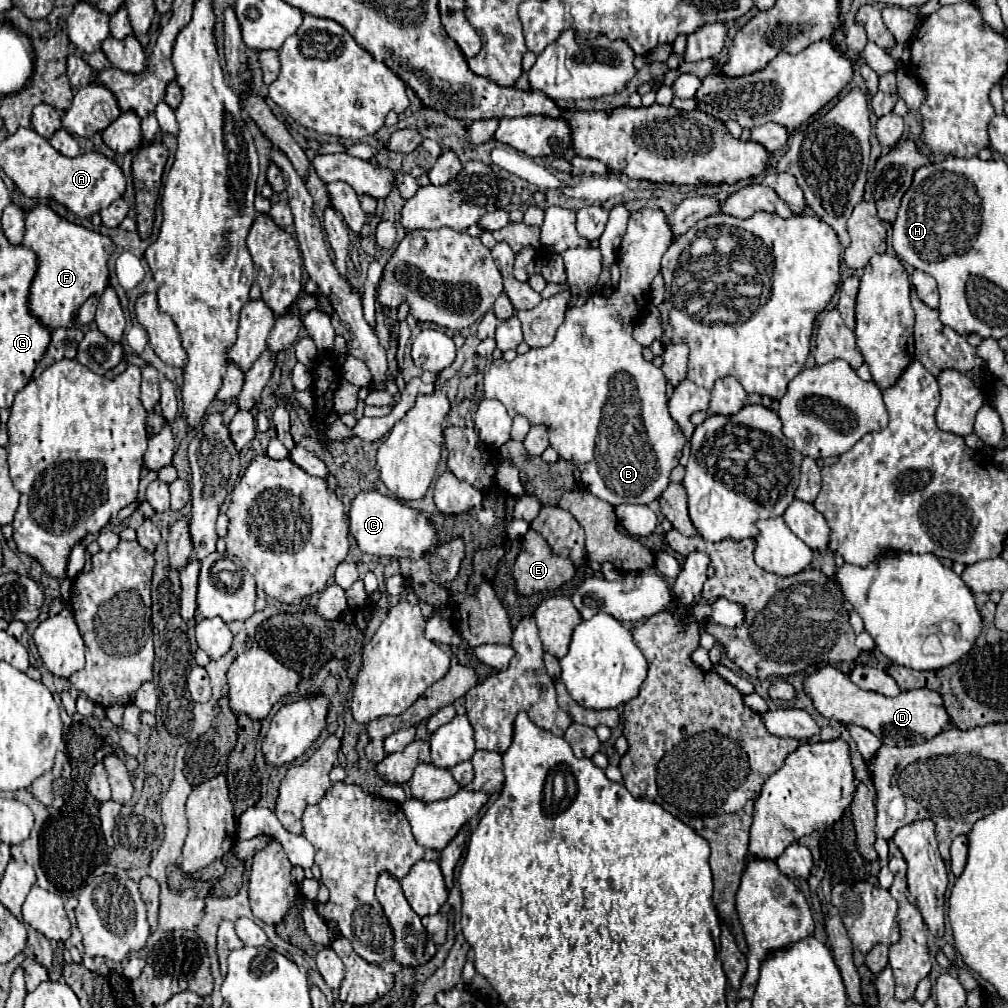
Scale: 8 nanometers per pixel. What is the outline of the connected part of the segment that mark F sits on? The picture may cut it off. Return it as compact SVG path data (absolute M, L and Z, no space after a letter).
M37 203L25 215L23 245L33 249L39 257L39 269L31 285L29 307L35 317L49 329L75 327L75 311L91 295L101 295L107 287L107 261L115 251L111 237L75 225L57 215L49 205Z

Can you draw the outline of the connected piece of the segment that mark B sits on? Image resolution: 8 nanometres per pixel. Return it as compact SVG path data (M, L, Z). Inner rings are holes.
M641 209L631 213L629 227L619 247L617 265L621 281L615 293L605 299L593 293L583 307L567 309L563 325L557 329L557 337L551 345L531 349L523 357L517 355L513 361L493 361L485 375L485 397L499 399L509 417L517 413L527 417L531 425L547 425L551 447L559 457L573 461L581 469L581 481L599 499L611 505L625 501L653 501L669 485L671 471L679 465L683 445L687 443L681 427L671 419L667 407L663 371L641 355L641 345L631 337L633 325L643 315L643 307L649 301L649 285L659 273L659 263L667 247L671 245L671 229L667 227L667 215L659 209Z

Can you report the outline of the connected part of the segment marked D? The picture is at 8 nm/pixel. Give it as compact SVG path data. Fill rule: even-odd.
M823 667L805 679L805 691L823 717L869 729L885 745L917 745L933 739L937 733L951 725L951 717L943 705L941 695L931 689L913 689L903 691L897 697L885 697L857 687L845 673L833 667Z

